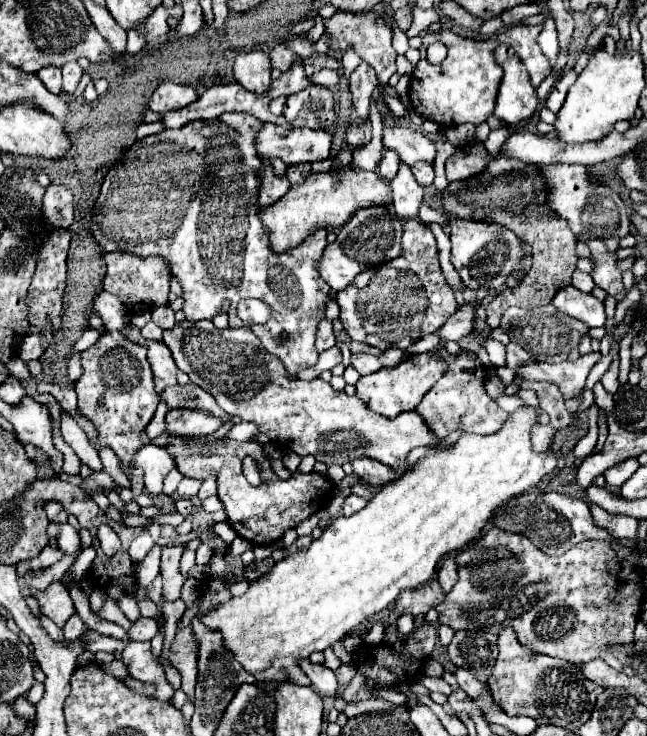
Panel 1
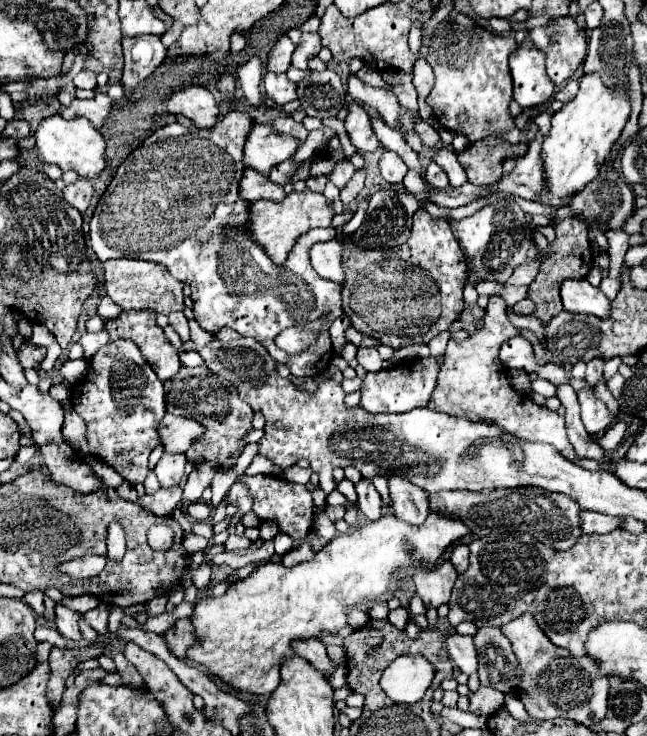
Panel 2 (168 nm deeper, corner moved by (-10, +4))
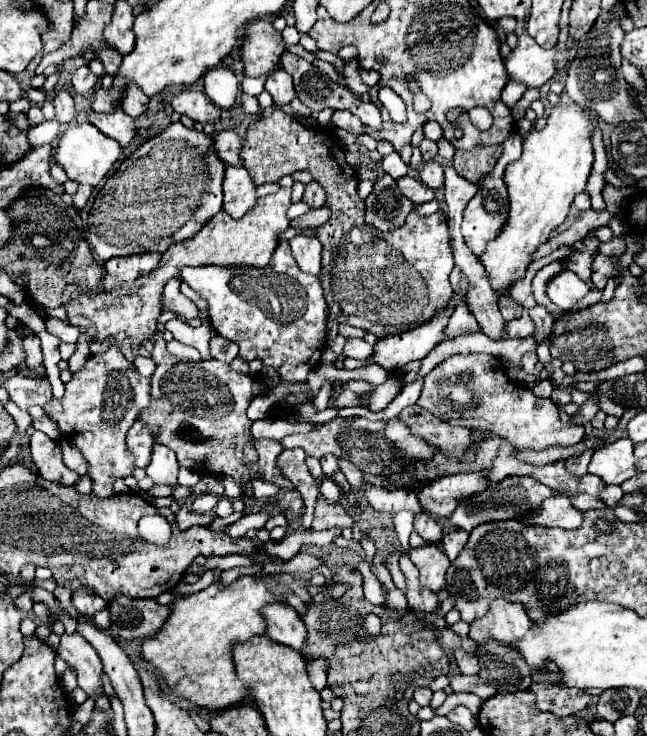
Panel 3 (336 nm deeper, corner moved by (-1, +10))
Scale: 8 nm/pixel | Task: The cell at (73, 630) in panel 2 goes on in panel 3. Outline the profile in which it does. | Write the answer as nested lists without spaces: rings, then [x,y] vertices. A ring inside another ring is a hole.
[[[79,632],[63,634],[57,654],[69,666],[73,666],[77,670],[79,688],[83,688],[87,692],[87,696],[95,696],[95,706],[101,708],[103,712],[107,712],[109,718],[113,718],[109,698],[103,694],[103,686],[101,686],[101,678],[99,678],[99,674],[103,670],[101,660],[99,660],[97,652],[93,652],[89,642],[85,642],[85,638]]]

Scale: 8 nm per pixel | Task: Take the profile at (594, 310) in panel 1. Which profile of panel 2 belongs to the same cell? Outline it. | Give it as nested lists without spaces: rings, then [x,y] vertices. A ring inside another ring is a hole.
[[[566,280],[560,286],[560,298],[568,312],[594,314],[606,318],[610,314],[610,300],[594,288],[588,280]]]

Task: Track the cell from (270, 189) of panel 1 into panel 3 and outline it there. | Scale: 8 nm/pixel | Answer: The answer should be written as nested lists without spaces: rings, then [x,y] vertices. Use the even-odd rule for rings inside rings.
[[[227,166],[223,180],[223,210],[231,212],[233,218],[241,218],[247,210],[257,204],[257,186],[243,166]]]

